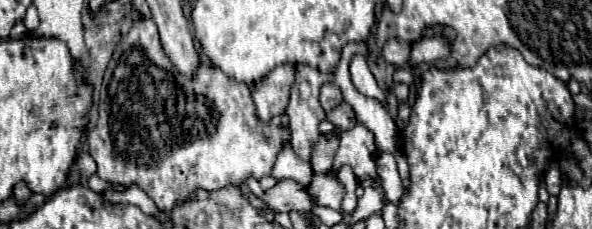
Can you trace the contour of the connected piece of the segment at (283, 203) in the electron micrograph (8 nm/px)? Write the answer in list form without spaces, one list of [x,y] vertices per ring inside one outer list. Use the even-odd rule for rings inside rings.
[[[294,179],[280,181],[274,189],[266,191],[260,199],[264,201],[268,211],[286,211],[286,213],[290,213],[294,209],[294,211],[304,213],[304,211],[310,211],[312,207],[316,207],[316,201],[310,195],[308,185],[302,185]]]

